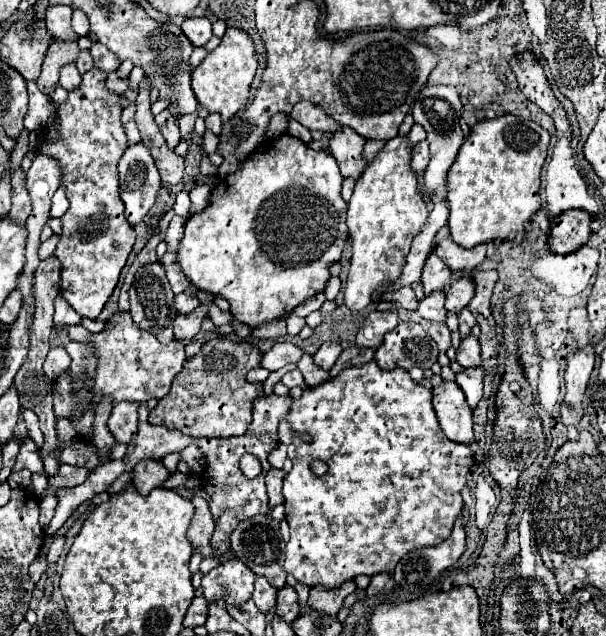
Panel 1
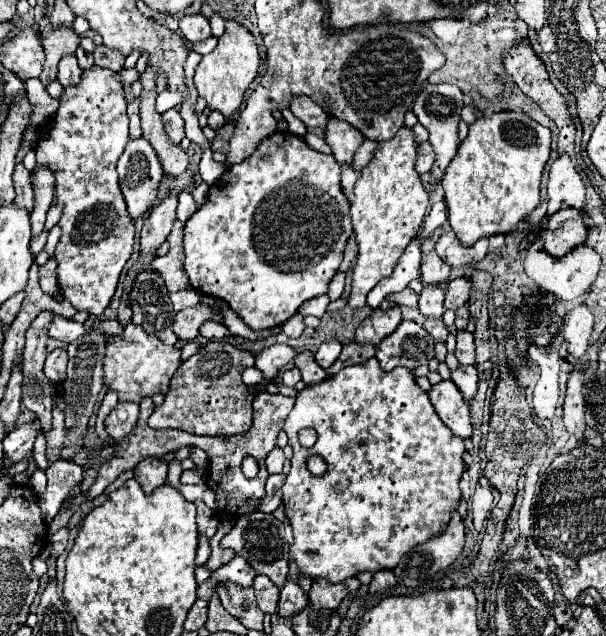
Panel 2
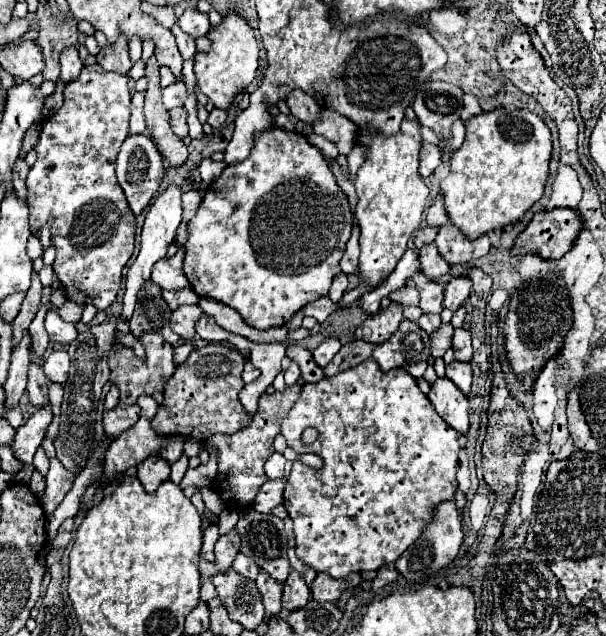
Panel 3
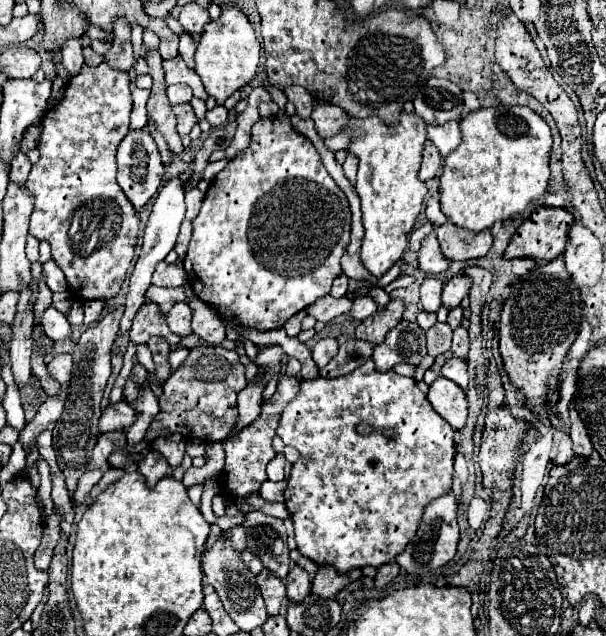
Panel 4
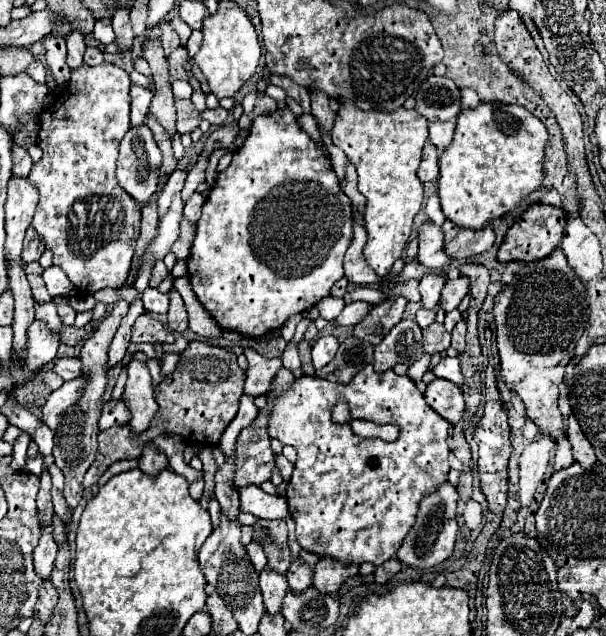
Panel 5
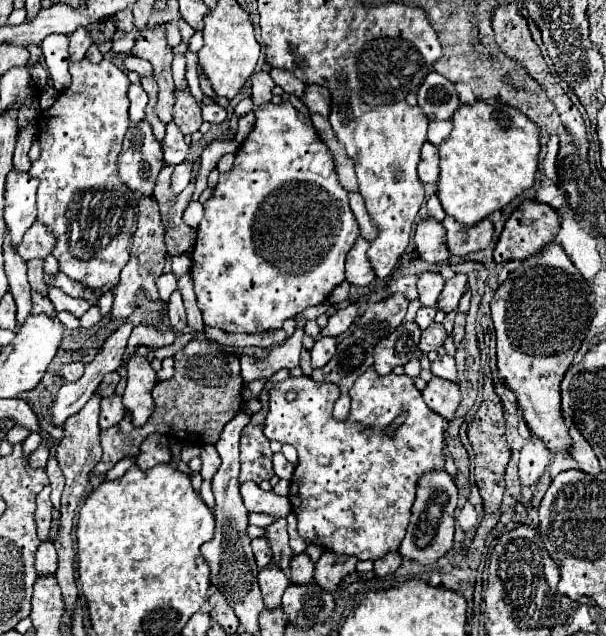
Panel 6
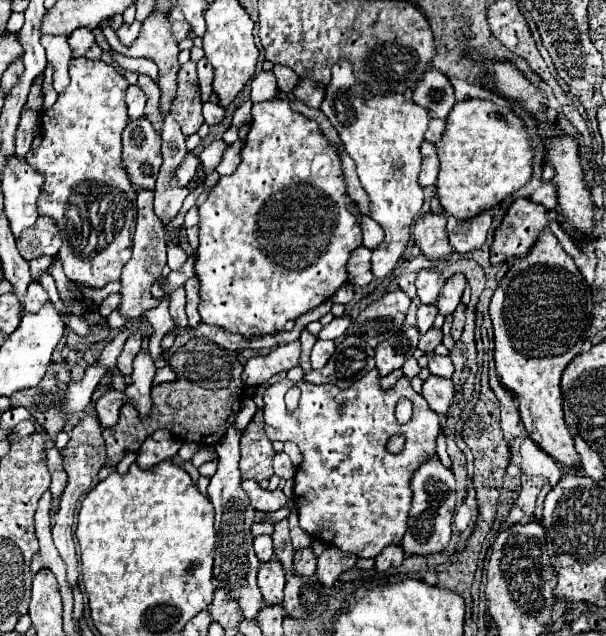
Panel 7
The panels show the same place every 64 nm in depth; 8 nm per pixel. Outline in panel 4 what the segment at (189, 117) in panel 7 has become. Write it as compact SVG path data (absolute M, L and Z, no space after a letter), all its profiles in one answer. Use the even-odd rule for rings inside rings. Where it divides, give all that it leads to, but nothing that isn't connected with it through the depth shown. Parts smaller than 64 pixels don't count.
M186 102L186 104L178 104L178 106L174 106L174 114L176 114L176 118L178 118L178 134L180 134L180 136L190 134L192 126L198 122L192 106L190 106L188 102Z

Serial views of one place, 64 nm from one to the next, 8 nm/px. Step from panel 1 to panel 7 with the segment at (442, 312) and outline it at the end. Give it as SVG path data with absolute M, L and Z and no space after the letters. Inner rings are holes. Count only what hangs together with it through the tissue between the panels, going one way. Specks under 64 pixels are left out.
M420 270L416 278L416 288L418 288L418 298L424 304L434 304L440 290L444 286L444 278L436 270Z

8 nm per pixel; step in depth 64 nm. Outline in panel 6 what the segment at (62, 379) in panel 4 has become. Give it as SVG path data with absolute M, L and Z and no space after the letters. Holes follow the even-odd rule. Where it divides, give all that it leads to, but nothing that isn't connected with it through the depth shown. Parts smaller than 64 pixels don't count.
M70 362L62 366L62 376L66 382L76 382L84 374L84 364L82 362Z

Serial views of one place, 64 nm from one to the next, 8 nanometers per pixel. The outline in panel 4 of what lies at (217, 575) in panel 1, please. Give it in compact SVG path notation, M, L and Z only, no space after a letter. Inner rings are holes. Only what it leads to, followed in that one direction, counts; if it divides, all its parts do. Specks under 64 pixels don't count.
M244 550L242 556L244 556L244 562L248 564L248 568L250 568L254 574L260 574L260 572L262 572L264 564L262 564L262 560L260 560L256 554L252 554L250 550Z

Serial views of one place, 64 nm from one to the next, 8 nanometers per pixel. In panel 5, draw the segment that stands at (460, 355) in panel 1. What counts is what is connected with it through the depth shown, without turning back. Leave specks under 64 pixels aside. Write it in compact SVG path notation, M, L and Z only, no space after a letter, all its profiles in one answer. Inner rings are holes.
M460 320L456 326L454 326L454 330L452 330L452 346L458 350L458 352L462 352L464 350L464 338L466 338L466 320Z

